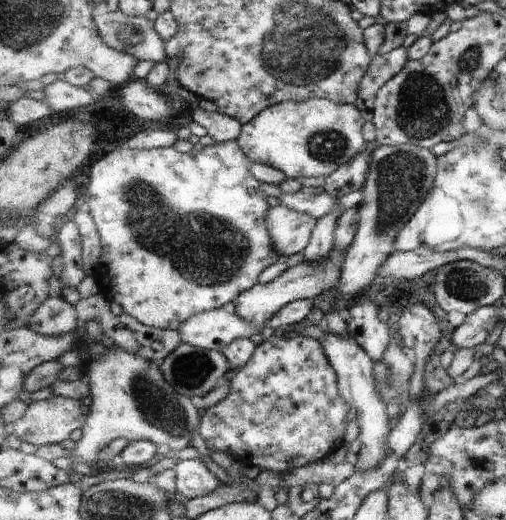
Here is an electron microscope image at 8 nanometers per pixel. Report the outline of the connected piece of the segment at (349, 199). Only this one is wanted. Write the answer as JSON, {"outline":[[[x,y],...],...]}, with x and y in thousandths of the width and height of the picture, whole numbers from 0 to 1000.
{"outline":[[[717,363],[672,381],[658,379],[646,369],[603,373],[603,369],[593,367],[583,373],[557,371],[553,379],[553,390],[573,404],[607,412],[626,425],[646,412],[658,412],[658,408],[682,410],[686,404],[698,404],[698,400],[713,400],[719,388],[721,369]]]}

